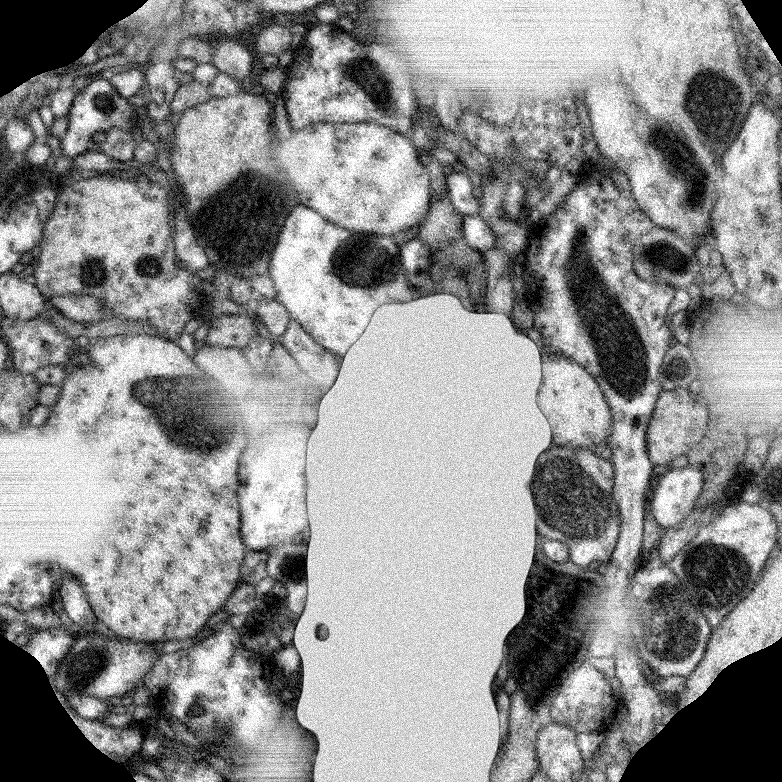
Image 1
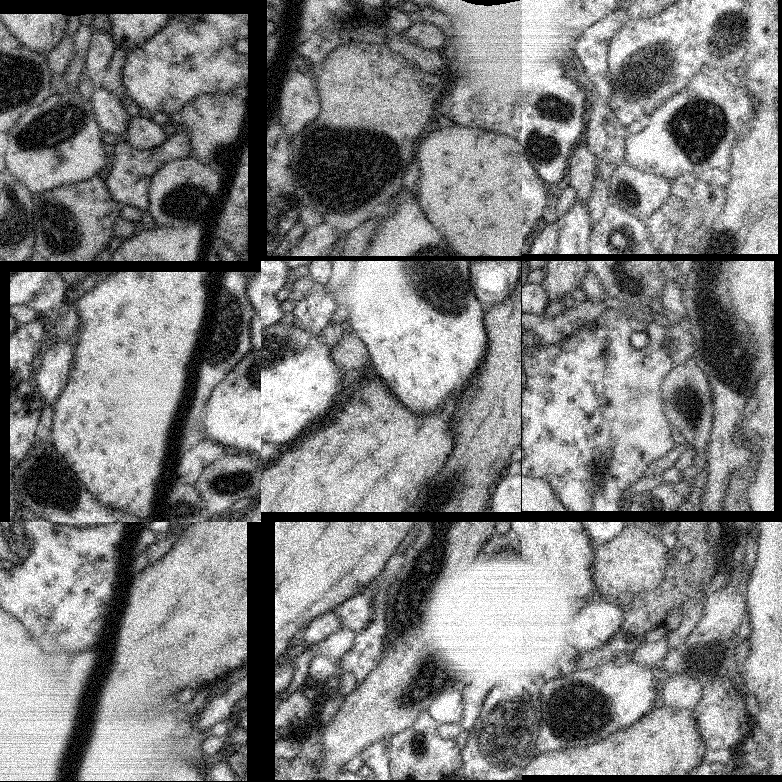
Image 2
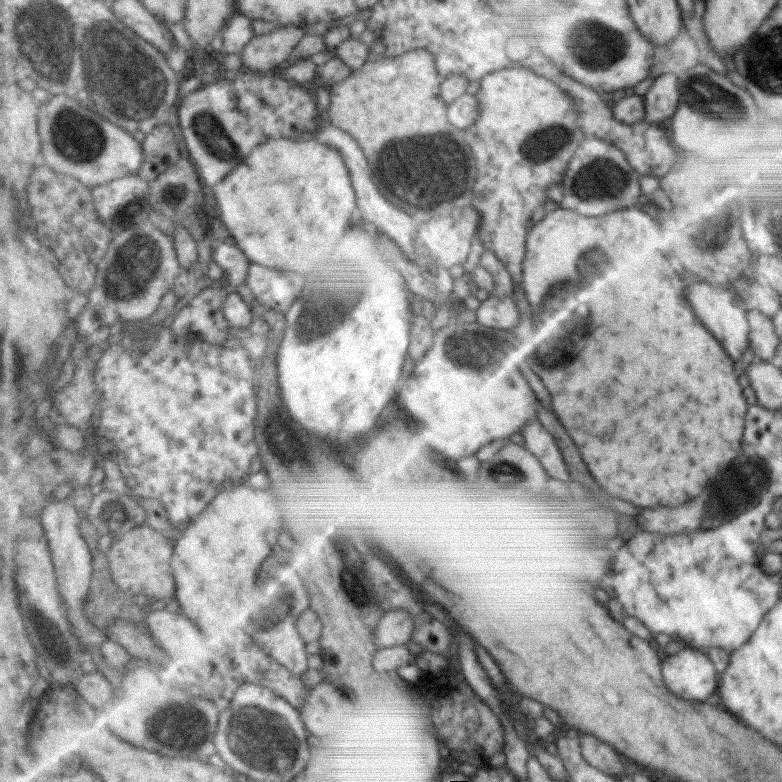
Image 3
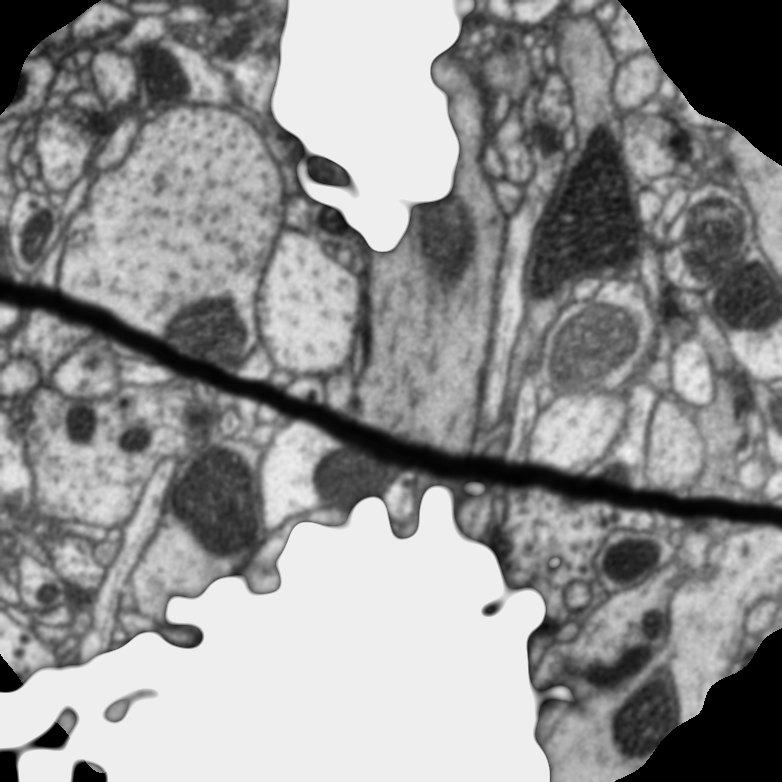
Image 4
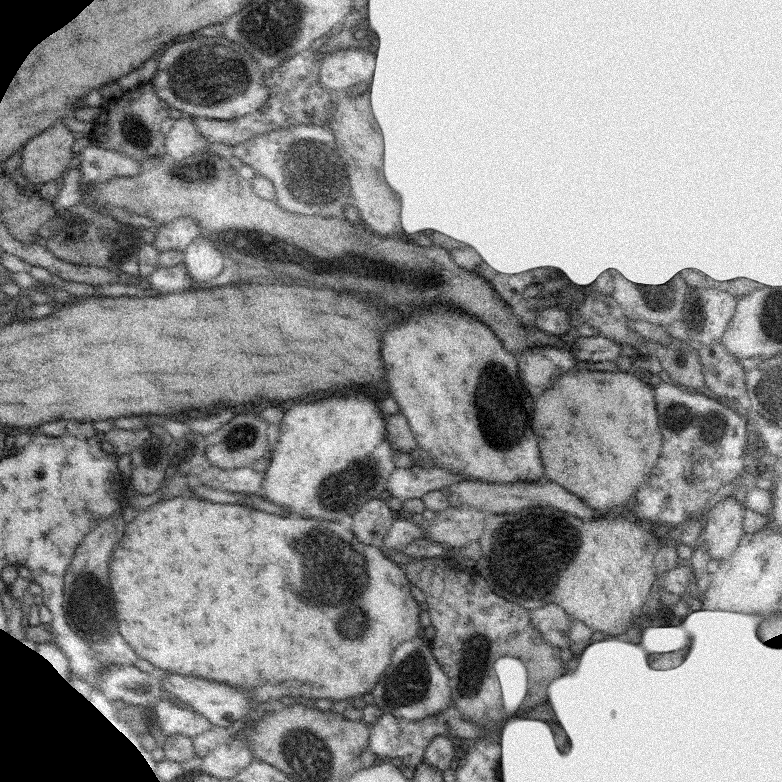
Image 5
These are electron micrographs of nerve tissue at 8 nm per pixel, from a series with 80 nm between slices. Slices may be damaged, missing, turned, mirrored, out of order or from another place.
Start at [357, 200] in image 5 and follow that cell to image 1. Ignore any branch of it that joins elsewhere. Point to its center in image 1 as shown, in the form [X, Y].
[563, 399]

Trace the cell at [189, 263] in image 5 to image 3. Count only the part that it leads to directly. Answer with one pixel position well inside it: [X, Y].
[395, 629]

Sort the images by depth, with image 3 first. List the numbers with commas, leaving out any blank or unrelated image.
3, 5, 2, 4, 1

